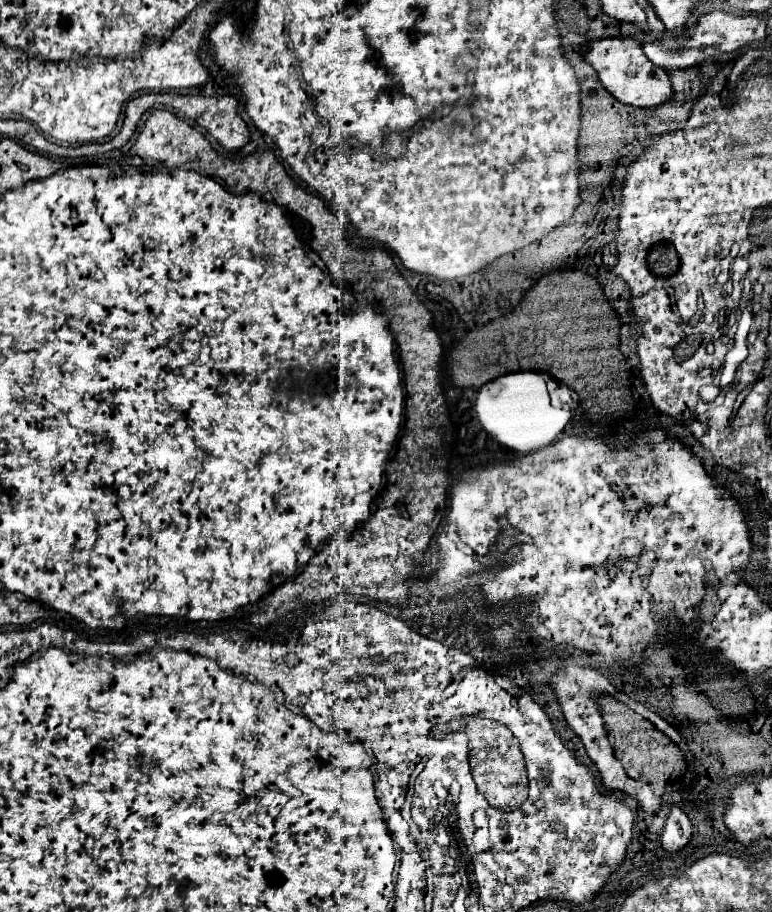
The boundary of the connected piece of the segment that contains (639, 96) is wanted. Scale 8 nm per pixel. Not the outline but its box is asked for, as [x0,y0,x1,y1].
[580,37,672,107]

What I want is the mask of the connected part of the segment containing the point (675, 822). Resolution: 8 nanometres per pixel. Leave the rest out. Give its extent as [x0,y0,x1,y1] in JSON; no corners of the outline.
[660,807,692,853]

